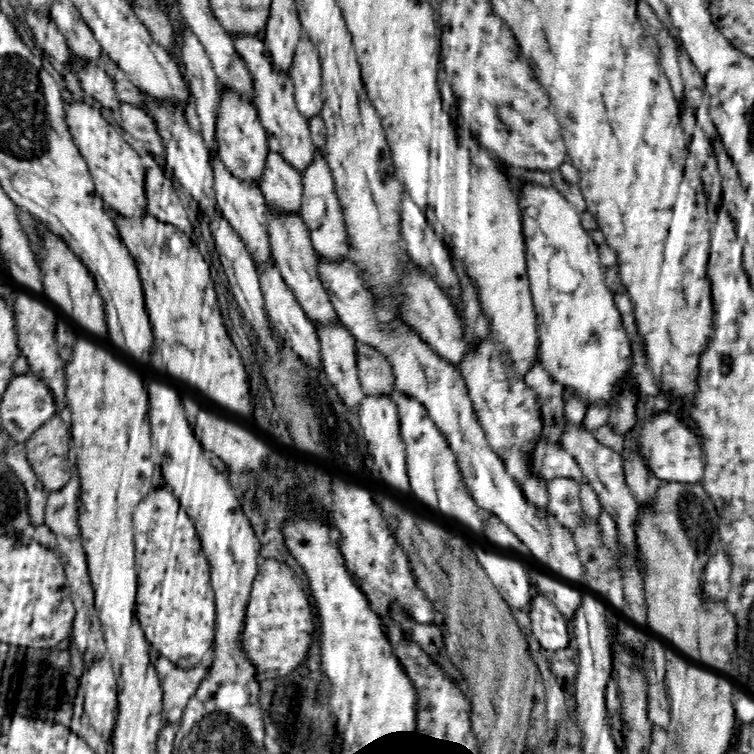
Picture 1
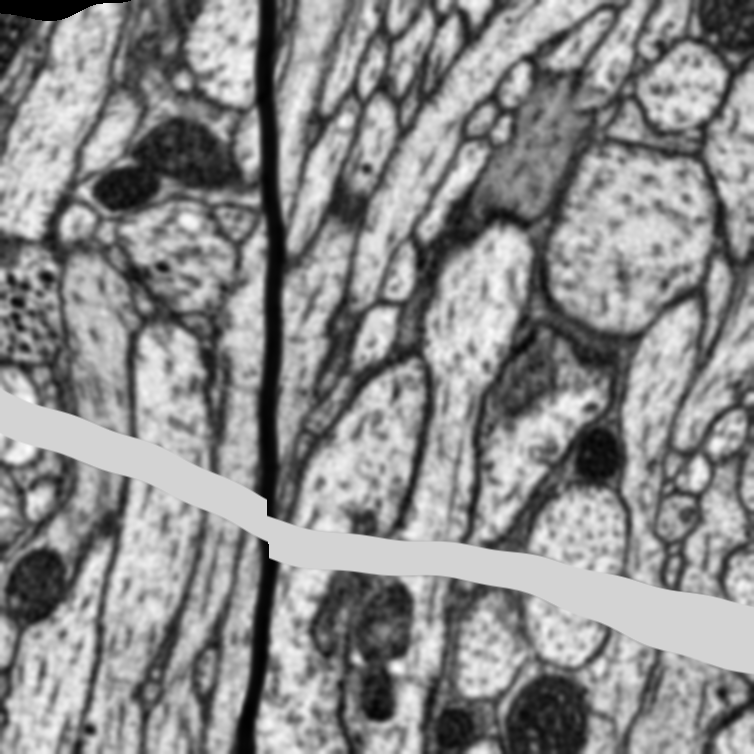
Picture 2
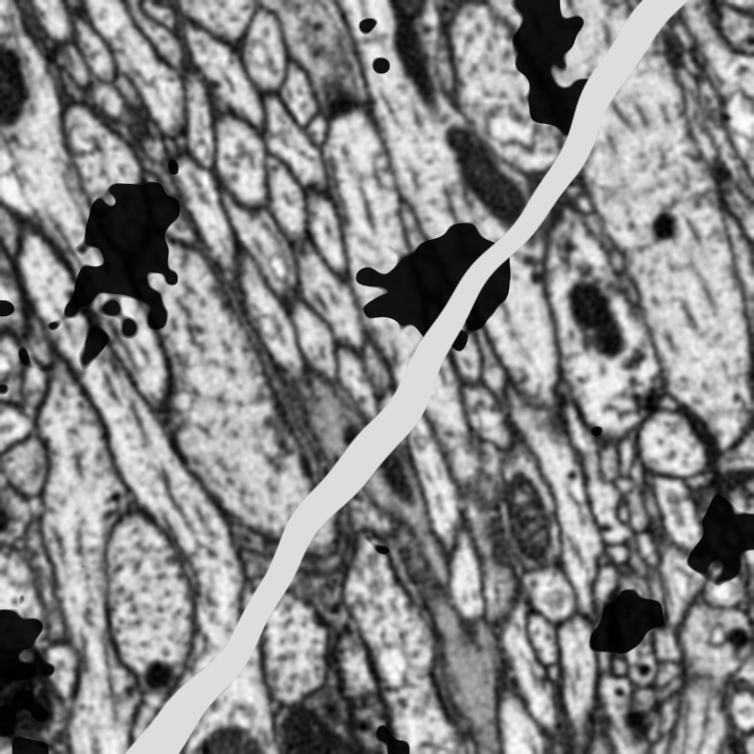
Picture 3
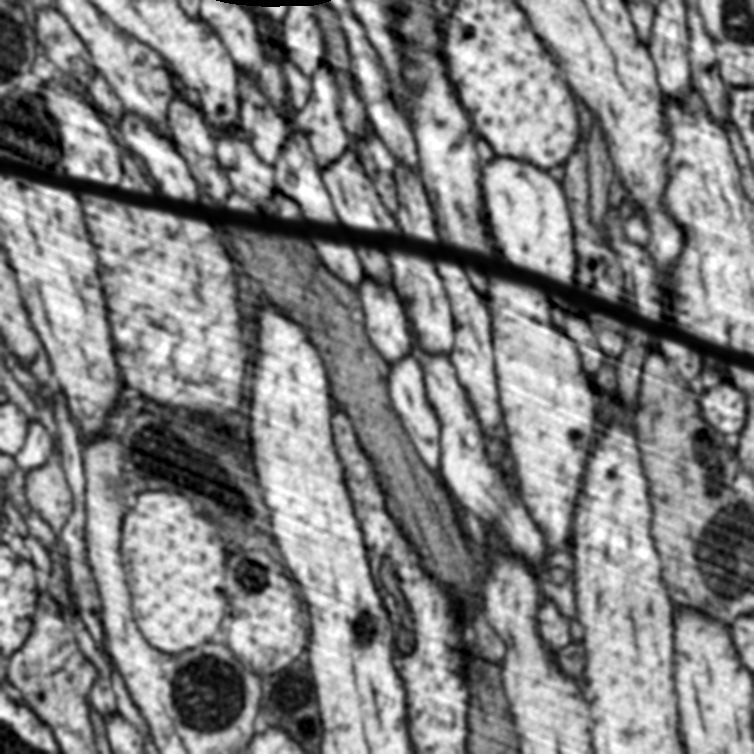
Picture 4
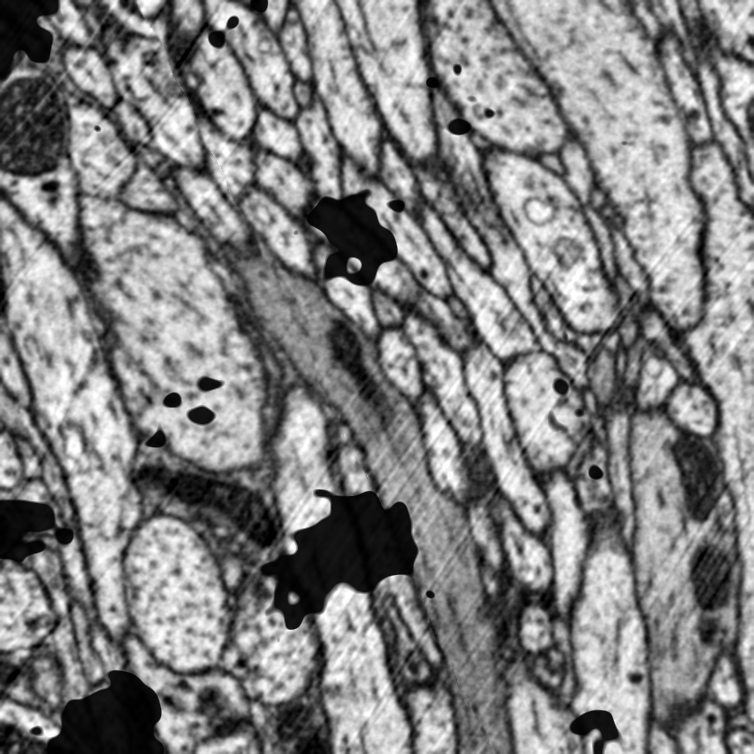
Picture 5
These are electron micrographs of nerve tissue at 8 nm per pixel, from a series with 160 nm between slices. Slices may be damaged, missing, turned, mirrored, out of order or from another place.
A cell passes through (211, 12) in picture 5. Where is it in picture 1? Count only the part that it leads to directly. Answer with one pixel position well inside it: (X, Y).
(288, 132)

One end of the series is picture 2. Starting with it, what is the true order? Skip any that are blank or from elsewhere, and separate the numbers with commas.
2, 4, 5, 1, 3

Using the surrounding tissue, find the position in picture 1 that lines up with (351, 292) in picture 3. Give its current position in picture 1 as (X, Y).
(350, 319)

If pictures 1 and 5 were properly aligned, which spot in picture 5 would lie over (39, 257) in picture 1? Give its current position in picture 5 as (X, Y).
(8, 269)

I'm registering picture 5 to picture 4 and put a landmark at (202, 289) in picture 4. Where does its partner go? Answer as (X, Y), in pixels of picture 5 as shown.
(196, 317)

